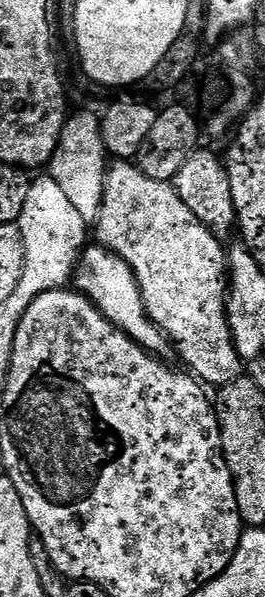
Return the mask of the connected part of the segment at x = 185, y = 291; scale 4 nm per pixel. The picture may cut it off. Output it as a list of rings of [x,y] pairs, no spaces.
[[[113,161],[104,175],[104,199],[100,205],[100,217],[95,219],[94,222],[94,234],[95,237],[96,234],[100,237],[97,238],[99,245],[105,246],[108,250],[112,251],[112,253],[124,258],[128,266],[136,273],[136,282],[140,285],[140,294],[144,297],[144,306],[148,309],[149,318],[164,331],[165,335],[167,335],[175,345],[177,342],[177,344],[181,346],[180,354],[188,361],[189,367],[187,366],[187,369],[191,371],[197,379],[203,380],[209,387],[213,386],[212,388],[219,388],[225,386],[228,382],[232,382],[236,378],[241,377],[241,375],[245,373],[246,363],[240,356],[240,352],[236,347],[236,341],[232,338],[232,326],[228,323],[230,267],[228,264],[226,246],[224,250],[225,243],[212,233],[210,227],[206,224],[202,224],[202,220],[198,220],[198,216],[194,216],[194,212],[190,212],[190,208],[186,208],[182,196],[178,194],[176,187],[172,182],[154,180],[154,176],[146,176],[146,172],[142,172],[135,161]]]

